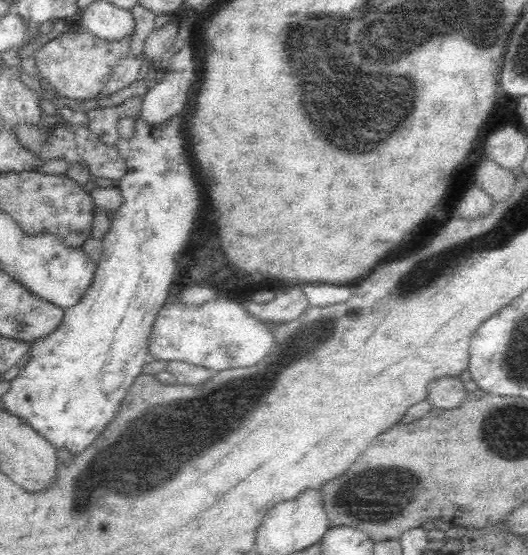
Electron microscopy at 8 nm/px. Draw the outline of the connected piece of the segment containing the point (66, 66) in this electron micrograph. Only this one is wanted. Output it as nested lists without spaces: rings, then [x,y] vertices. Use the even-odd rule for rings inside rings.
[[[74,20],[69,27],[35,54],[41,75],[51,82],[59,95],[77,100],[93,98],[105,86],[115,63],[121,56],[129,54],[131,39],[108,42],[93,36]]]

